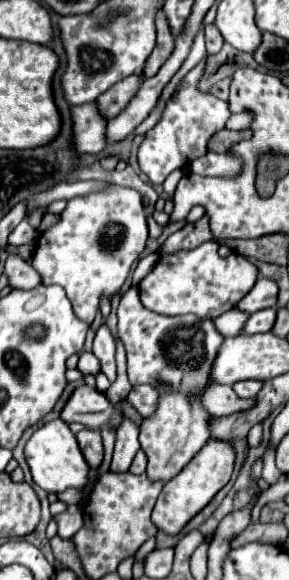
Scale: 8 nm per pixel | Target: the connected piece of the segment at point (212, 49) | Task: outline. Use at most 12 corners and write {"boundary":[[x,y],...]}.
{"boundary":[[215,25],[205,27],[207,53],[221,51],[223,39]]}

